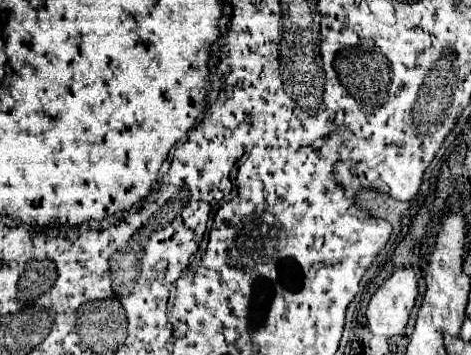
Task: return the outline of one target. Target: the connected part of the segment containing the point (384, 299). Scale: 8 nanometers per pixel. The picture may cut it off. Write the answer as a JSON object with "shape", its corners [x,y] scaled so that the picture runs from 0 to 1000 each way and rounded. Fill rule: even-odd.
{"shape":[[[873,755],[839,761],[788,834],[779,856],[779,907],[792,941],[851,946],[885,839],[885,777]]]}

